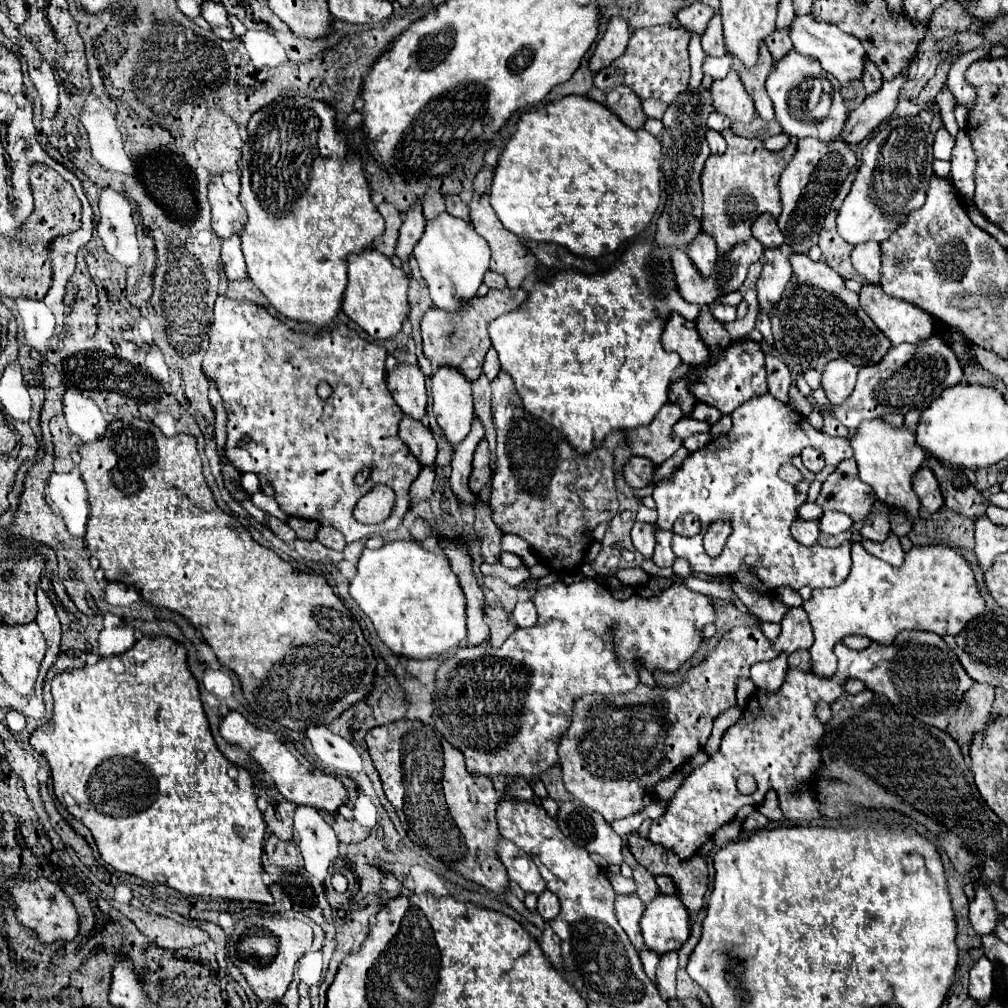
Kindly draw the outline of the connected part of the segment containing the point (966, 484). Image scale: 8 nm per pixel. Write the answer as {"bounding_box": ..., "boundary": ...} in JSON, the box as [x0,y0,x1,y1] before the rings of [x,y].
{"bounding_box":[928,457,990,521],"boundary":[[[928,457],[928,465],[940,483],[944,503],[948,509],[960,515],[968,515],[968,519],[972,521],[986,515],[990,501],[984,493],[976,489],[976,475],[972,469],[962,469],[962,467],[946,469],[932,457]]]}

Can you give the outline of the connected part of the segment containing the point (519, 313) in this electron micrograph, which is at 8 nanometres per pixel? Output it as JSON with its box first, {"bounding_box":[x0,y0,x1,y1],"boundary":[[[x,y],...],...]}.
{"bounding_box":[488,241,700,455],"boundary":[[[636,241],[620,261],[598,275],[558,271],[548,281],[536,281],[528,301],[520,309],[494,319],[488,333],[502,369],[516,385],[526,413],[560,431],[578,455],[586,455],[614,429],[634,429],[652,423],[660,407],[668,401],[668,389],[682,359],[676,353],[662,351],[660,331],[666,307],[680,307],[680,315],[690,321],[696,321],[700,315],[700,307],[686,303],[676,291],[670,249]]]}

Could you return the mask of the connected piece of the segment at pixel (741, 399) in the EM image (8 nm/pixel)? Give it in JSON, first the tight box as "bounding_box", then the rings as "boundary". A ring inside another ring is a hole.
{"bounding_box":[690,341,768,415],"boundary":[[[754,341],[730,345],[728,349],[724,349],[718,363],[714,363],[714,365],[706,367],[706,371],[702,371],[700,379],[690,387],[690,391],[696,395],[698,401],[708,403],[708,405],[716,407],[718,411],[722,411],[722,415],[730,415],[736,407],[740,407],[748,399],[768,393],[764,353],[762,353],[760,345]]]}

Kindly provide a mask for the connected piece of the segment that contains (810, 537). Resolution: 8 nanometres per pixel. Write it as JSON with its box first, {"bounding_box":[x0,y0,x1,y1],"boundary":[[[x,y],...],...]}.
{"bounding_box":[790,519,820,547],"boundary":[[[796,519],[796,521],[792,523],[790,531],[792,531],[792,537],[794,537],[800,545],[804,545],[804,547],[814,545],[816,539],[818,539],[818,535],[820,535],[820,531],[818,531],[818,521],[800,521],[800,519]]]}

